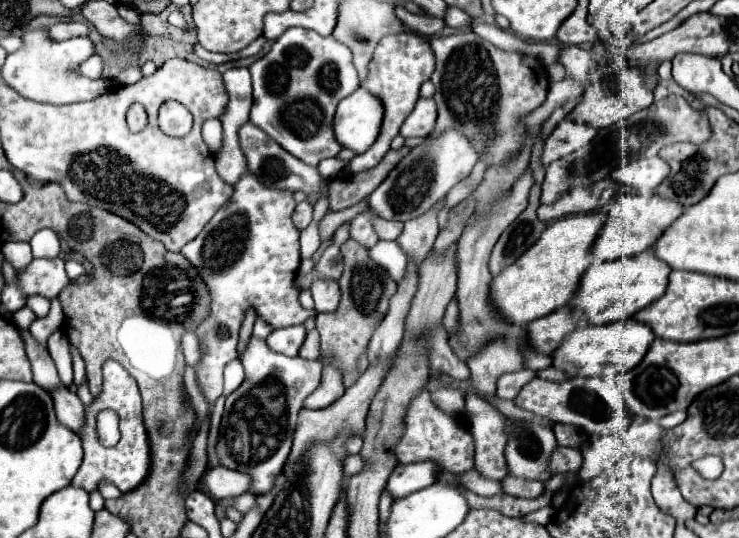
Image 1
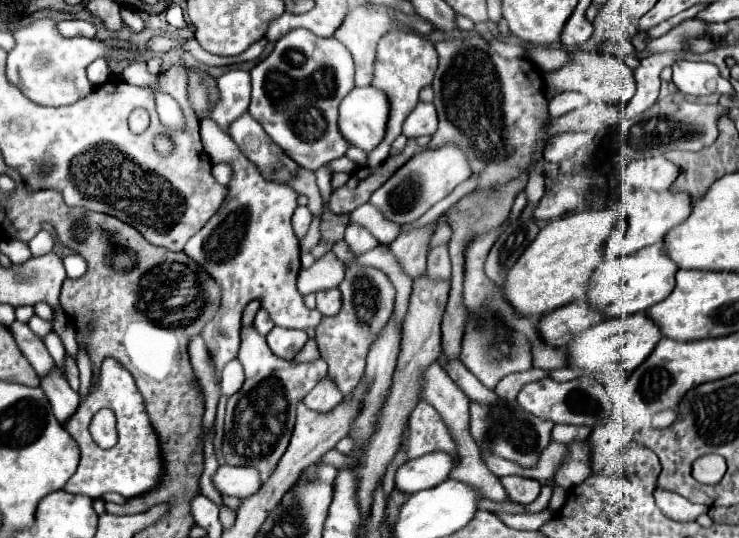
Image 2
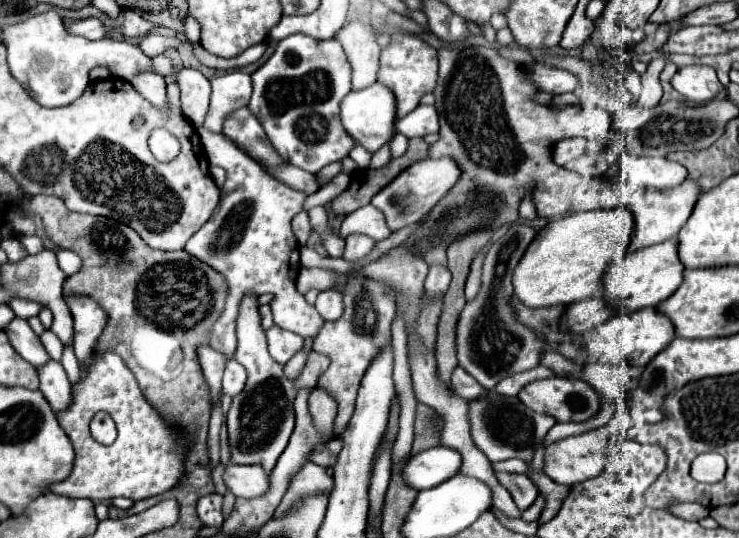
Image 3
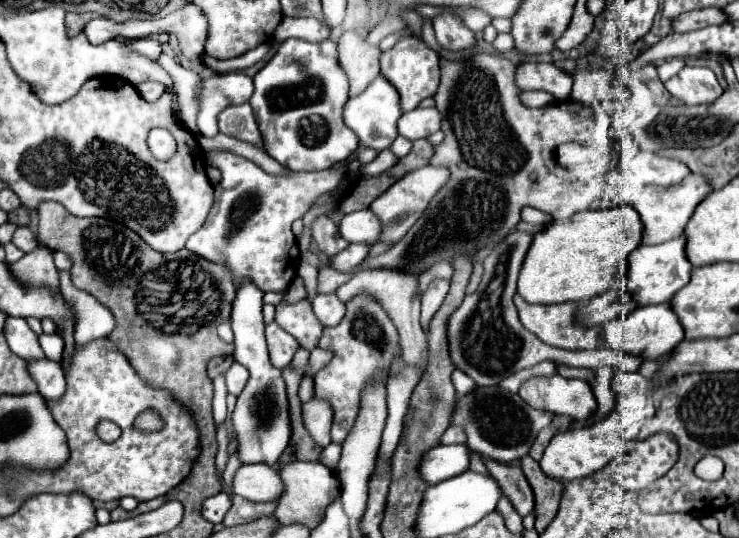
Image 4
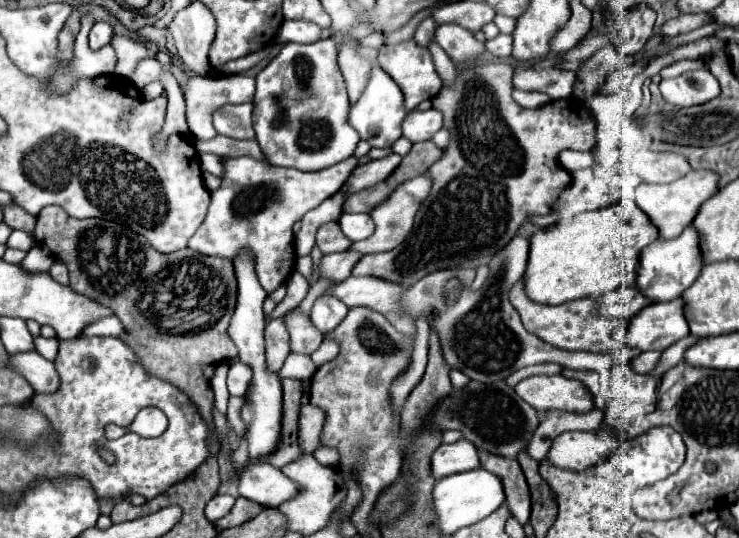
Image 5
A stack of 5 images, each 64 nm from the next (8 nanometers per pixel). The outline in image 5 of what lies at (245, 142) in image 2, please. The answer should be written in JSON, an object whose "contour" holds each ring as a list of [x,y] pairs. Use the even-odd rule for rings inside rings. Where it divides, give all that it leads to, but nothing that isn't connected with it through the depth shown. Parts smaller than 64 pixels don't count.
{"contour":[[[224,104],[212,114],[212,124],[218,134],[248,140],[254,138],[252,104]]]}

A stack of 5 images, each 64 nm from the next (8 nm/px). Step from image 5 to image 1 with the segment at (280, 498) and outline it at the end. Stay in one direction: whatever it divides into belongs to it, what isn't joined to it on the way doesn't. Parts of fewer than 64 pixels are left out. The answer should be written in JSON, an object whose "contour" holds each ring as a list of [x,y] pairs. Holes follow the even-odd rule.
{"contour":[[[216,466],[208,474],[204,474],[202,484],[216,498],[230,498],[230,496],[240,496],[240,494],[248,492],[252,478],[244,472],[230,470],[224,466]]]}

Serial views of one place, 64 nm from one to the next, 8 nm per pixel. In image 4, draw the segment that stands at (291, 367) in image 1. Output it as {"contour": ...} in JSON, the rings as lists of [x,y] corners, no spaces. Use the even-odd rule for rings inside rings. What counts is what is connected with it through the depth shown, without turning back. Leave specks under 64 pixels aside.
{"contour":[[[242,280],[234,306],[232,306],[232,332],[234,332],[234,360],[248,368],[250,380],[244,392],[238,396],[236,410],[232,414],[234,430],[238,434],[238,450],[244,464],[276,464],[284,454],[290,442],[290,416],[288,416],[288,398],[282,372],[270,364],[266,338],[264,338],[264,320],[262,320],[262,296],[264,292],[252,282]],[[322,348],[312,350],[312,354],[310,354],[310,372],[308,372],[308,376],[312,378],[320,368],[324,368],[324,366],[330,362],[330,358],[332,358],[332,352],[328,352],[328,350],[322,350]]]}

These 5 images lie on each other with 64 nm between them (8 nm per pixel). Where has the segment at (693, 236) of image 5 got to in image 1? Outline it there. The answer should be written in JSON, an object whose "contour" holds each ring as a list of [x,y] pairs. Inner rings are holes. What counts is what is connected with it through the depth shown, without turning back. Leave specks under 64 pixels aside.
{"contour":[[[652,248],[636,256],[592,264],[582,276],[582,282],[576,292],[576,300],[572,300],[572,306],[582,314],[586,324],[608,324],[620,318],[630,318],[642,308],[656,302],[660,296],[664,296],[670,272],[672,268],[668,268],[664,260],[654,256]]]}

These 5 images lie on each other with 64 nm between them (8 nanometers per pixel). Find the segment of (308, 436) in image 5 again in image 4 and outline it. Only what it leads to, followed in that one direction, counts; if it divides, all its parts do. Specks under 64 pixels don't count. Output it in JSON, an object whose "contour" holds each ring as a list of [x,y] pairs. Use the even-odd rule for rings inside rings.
{"contour":[[[312,398],[310,402],[302,404],[302,420],[306,432],[312,436],[314,444],[324,448],[330,444],[328,440],[328,428],[332,424],[332,408],[330,404]]]}

